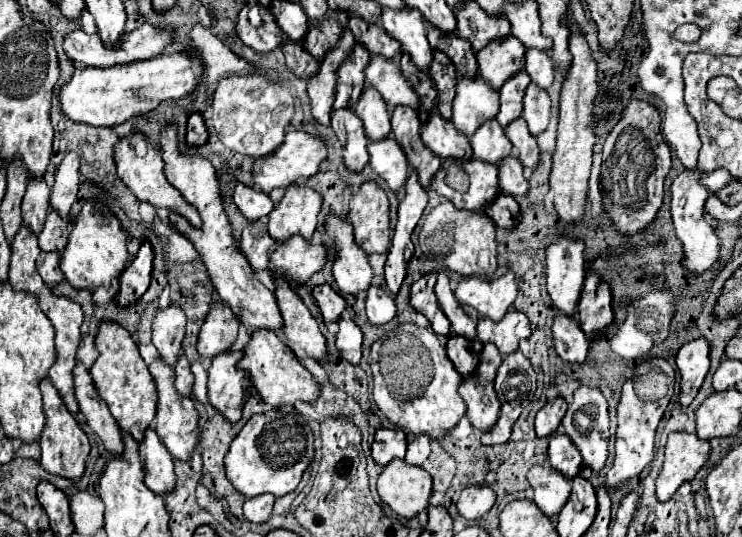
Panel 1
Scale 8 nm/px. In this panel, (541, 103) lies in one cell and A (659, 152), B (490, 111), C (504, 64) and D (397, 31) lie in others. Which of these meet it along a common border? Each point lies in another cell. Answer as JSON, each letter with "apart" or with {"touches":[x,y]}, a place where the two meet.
{"A":"apart","B":"apart","C":"apart","D":"apart"}

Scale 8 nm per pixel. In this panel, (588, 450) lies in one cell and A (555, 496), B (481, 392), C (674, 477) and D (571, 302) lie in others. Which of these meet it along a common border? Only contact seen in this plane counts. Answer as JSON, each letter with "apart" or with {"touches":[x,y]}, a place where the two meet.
{"A":"apart","B":"apart","C":"apart","D":"apart"}

